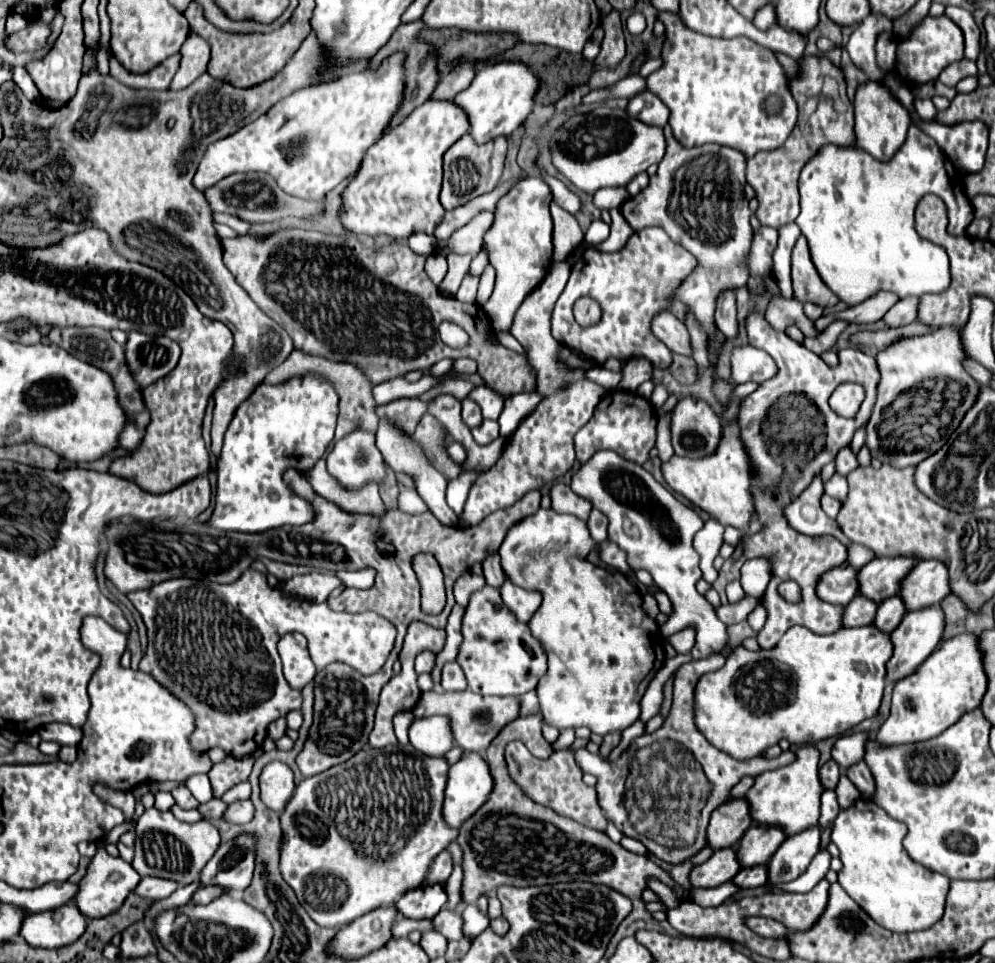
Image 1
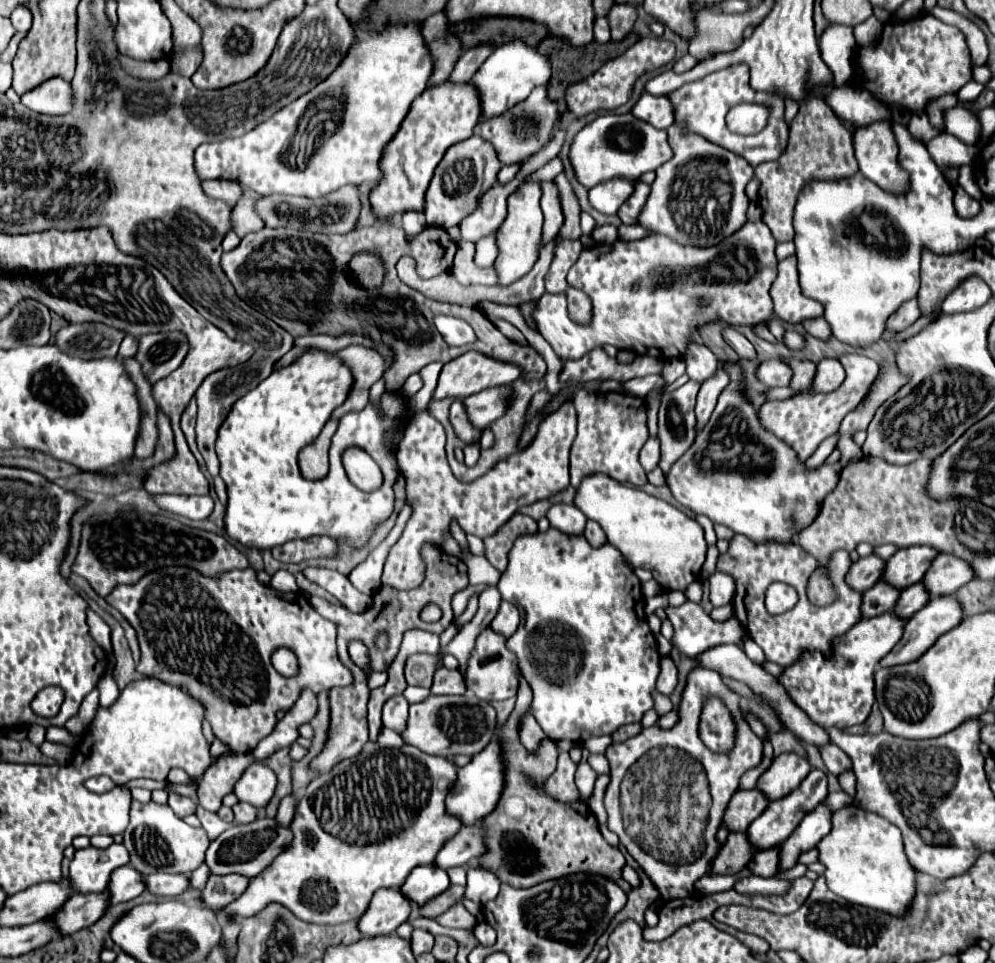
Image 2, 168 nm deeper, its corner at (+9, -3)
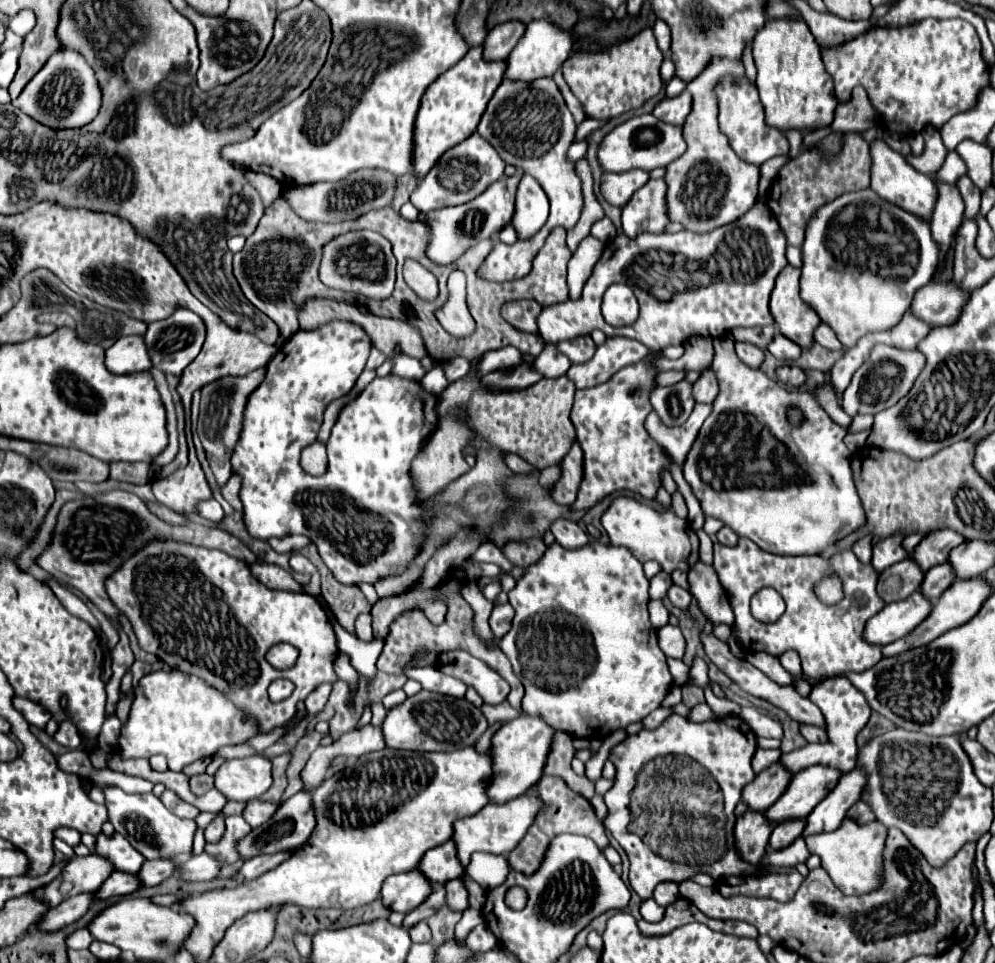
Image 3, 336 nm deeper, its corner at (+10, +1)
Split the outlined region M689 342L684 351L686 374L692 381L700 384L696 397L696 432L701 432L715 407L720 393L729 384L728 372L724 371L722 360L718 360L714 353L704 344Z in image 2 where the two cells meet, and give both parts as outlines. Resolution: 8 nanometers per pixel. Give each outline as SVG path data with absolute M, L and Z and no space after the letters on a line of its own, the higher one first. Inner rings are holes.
M689 342L684 351L686 374L692 381L702 384L710 376L714 376L718 369L719 360L704 344Z
M719 360L718 369L714 376L710 376L710 379L700 384L700 388L696 397L696 432L701 432L707 422L715 407L717 406L717 400L720 393L723 392L725 387L729 384L728 372L724 371L723 361Z

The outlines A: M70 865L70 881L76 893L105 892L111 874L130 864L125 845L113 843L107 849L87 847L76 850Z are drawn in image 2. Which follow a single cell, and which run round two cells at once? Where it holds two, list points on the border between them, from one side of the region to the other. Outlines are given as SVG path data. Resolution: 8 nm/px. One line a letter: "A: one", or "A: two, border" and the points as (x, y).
A: one

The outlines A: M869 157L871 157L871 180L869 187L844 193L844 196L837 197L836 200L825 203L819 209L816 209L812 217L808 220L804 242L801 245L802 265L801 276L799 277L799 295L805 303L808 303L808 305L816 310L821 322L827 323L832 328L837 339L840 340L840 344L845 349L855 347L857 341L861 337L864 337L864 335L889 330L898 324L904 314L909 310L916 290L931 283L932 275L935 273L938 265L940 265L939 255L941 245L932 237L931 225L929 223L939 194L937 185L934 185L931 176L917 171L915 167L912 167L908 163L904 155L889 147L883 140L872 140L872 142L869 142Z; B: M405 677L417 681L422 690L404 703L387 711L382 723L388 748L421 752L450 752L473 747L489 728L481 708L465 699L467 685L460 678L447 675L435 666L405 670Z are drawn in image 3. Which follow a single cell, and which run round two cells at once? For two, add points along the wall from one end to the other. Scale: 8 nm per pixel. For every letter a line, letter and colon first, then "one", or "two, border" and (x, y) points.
A: two, border (869, 187), (886, 200), (928, 219)
B: two, border (422, 690), (434, 690), (452, 696), (464, 697)

